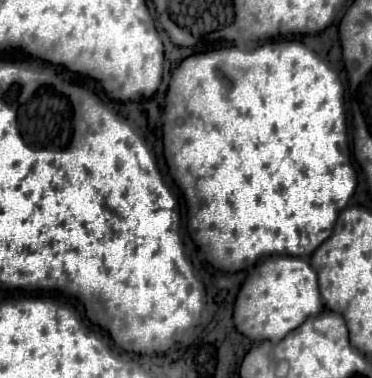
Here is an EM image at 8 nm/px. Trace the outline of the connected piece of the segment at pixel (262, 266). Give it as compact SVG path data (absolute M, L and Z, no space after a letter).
M268 256L244 280L234 304L234 324L240 334L254 342L268 338L282 340L306 318L318 316L320 312L322 300L318 292L316 270L302 258Z

